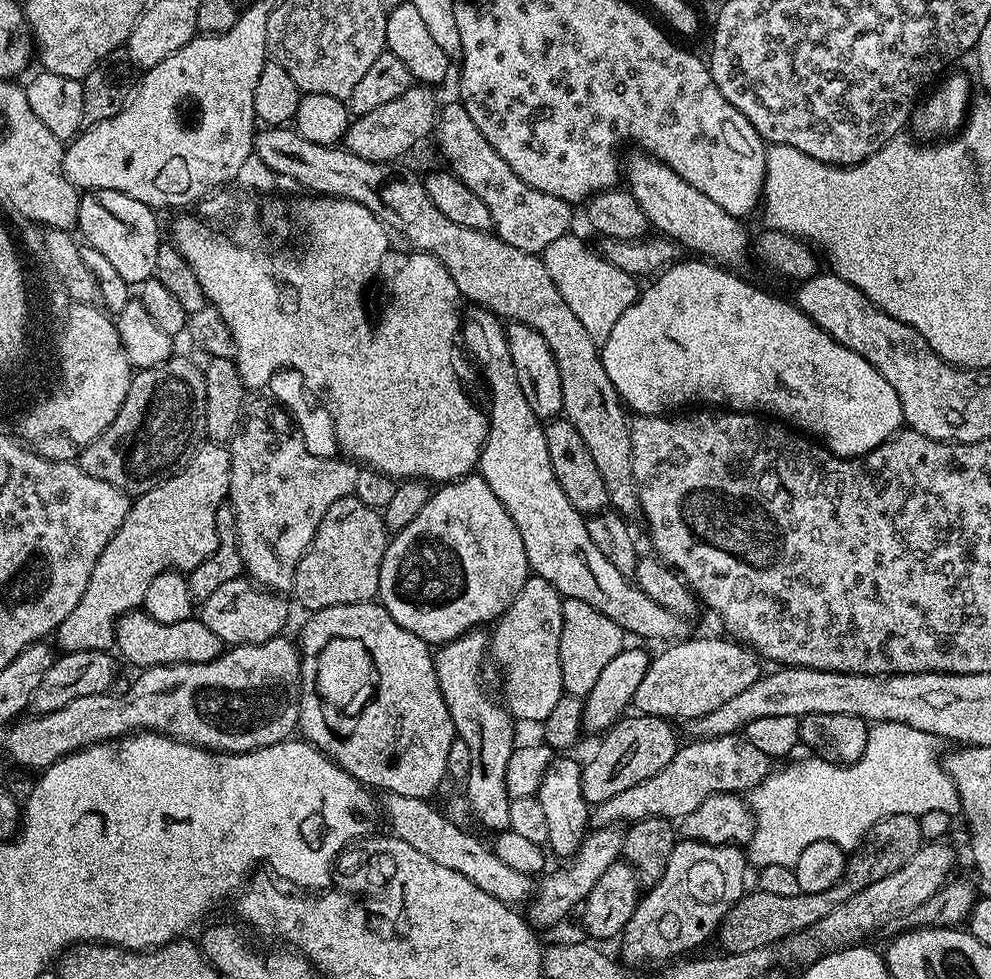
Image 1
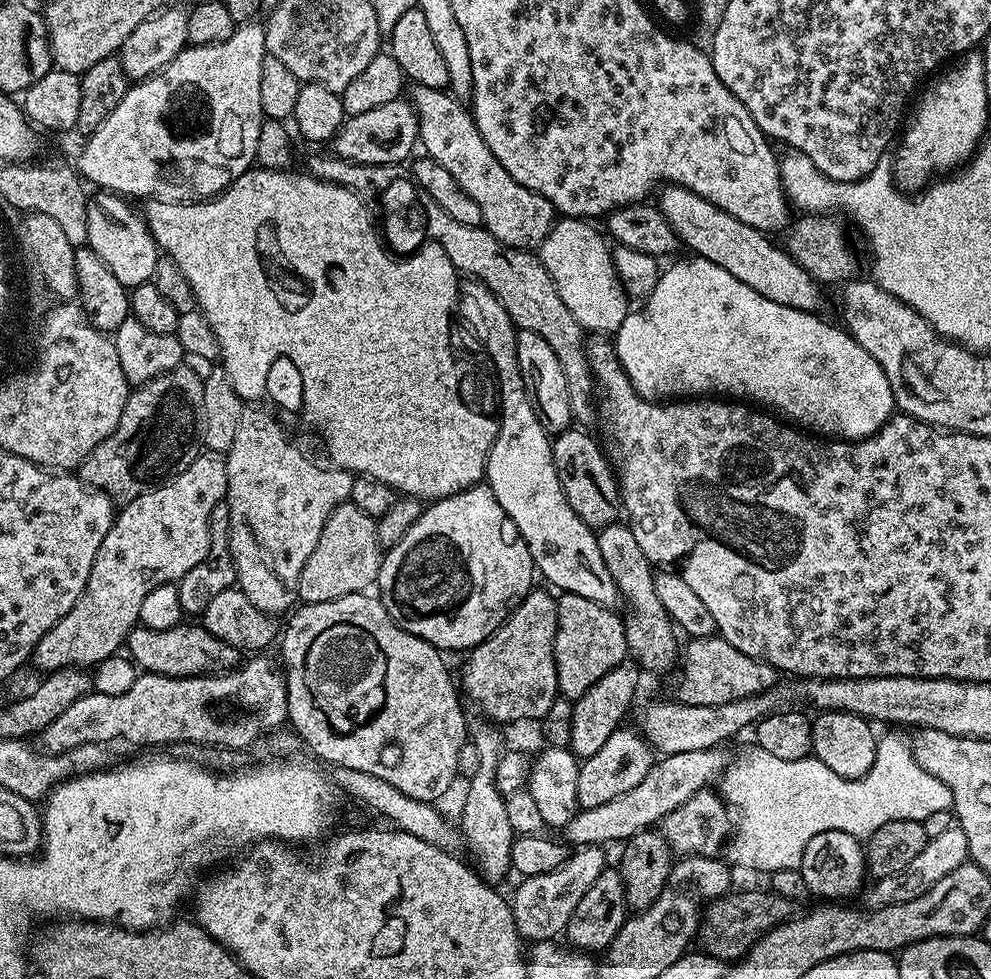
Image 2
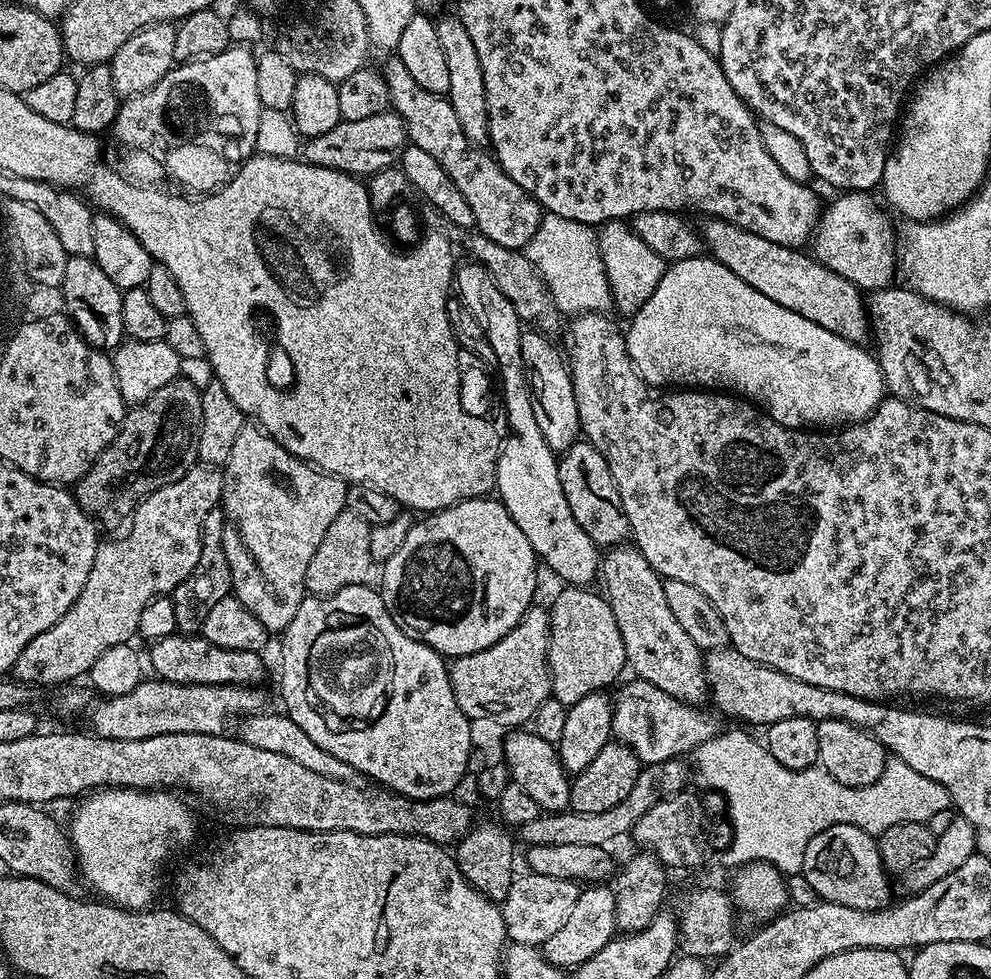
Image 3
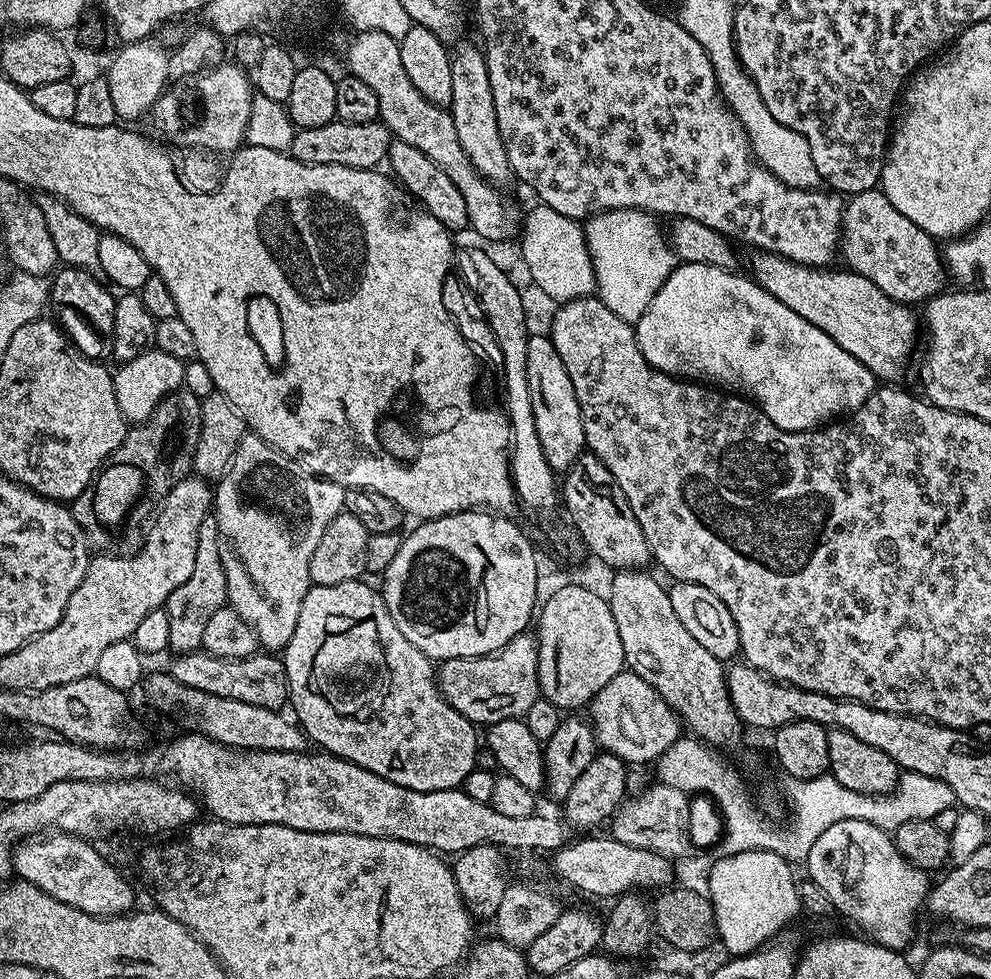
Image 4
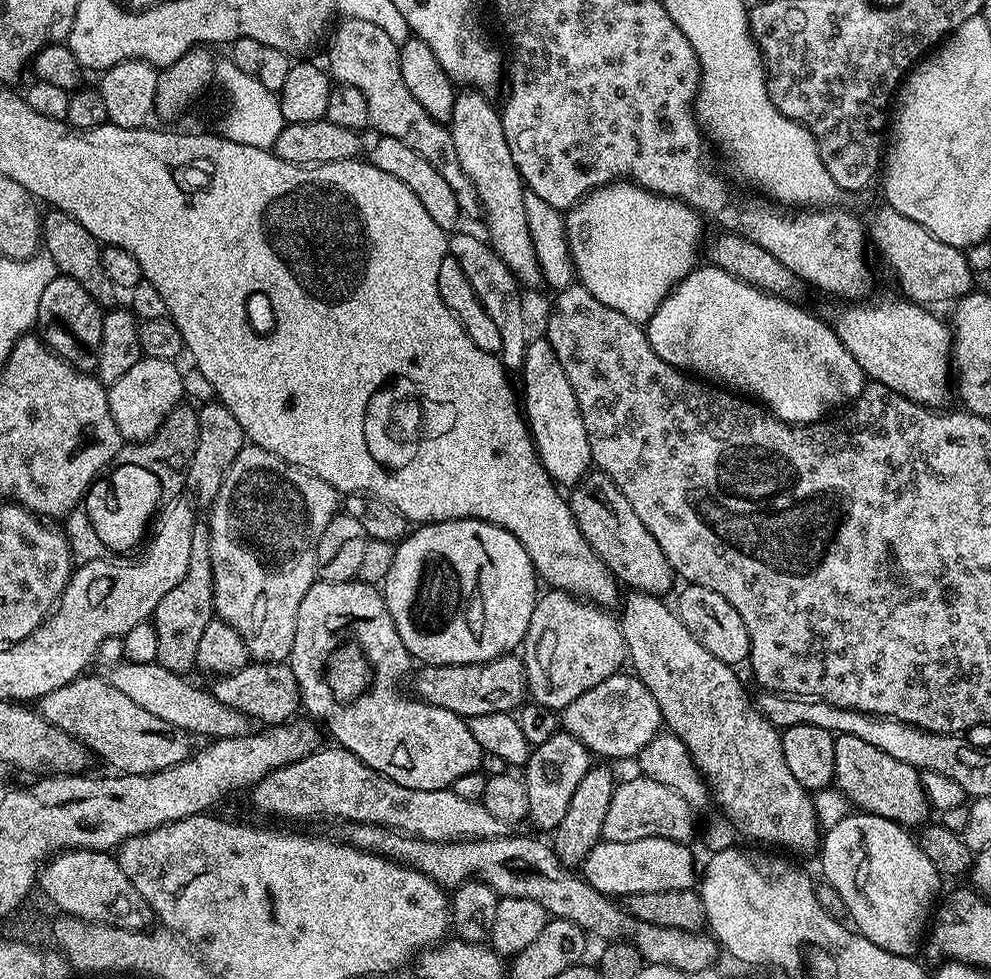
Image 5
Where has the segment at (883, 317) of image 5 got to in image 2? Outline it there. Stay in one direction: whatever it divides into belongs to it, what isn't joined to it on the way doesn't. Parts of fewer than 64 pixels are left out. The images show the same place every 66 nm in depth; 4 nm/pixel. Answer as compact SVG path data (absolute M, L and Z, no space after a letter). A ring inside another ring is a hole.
M668 184L659 189L659 196L660 212L666 218L666 222L670 222L674 232L678 234L681 245L692 251L689 253L695 254L699 259L714 262L714 266L722 266L722 270L734 274L734 278L738 278L738 282L746 282L746 286L750 286L750 290L758 290L758 294L762 294L762 298L770 298L770 302L778 302L781 306L790 306L794 310L803 312L816 312L819 309L819 304L824 300L823 294L820 293L822 291L820 281L815 280L810 274L806 274L806 270L802 270L802 266L798 266L798 262L794 262L794 258L789 252L785 252L777 241L776 244L772 241L775 239L759 232L754 226L746 226L746 222L738 222L738 218L734 218L734 214L726 214L726 210L714 206L714 202L706 202L706 198L694 194L688 188Z

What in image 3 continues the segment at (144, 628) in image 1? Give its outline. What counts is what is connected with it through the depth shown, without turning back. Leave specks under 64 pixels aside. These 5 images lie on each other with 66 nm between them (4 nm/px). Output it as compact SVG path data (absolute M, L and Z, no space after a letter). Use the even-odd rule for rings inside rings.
M177 634L151 641L146 660L157 677L175 684L194 686L226 686L227 684L259 685L264 676L264 656L250 650L226 650L214 646L202 634Z

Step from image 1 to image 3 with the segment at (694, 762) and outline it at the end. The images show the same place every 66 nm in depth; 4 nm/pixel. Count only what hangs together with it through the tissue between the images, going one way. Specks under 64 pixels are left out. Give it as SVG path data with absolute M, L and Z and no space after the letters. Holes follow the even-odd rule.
M683 759L667 760L657 764L645 764L638 774L638 782L634 782L634 790L618 802L618 806L610 806L610 810L602 810L598 814L582 814L565 810L563 812L544 812L538 818L522 825L525 845L528 846L598 846L603 848L611 845L611 840L619 836L627 837L632 828L658 802L667 796L676 796L685 791L684 784L690 780L690 768Z

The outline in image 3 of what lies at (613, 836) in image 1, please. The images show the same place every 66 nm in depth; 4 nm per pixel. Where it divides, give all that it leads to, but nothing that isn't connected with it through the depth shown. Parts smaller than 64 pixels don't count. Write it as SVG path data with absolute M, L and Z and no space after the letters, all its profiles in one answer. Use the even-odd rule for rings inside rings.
M542 874L517 875L510 886L510 894L500 904L500 913L506 926L508 940L513 944L540 948L562 926L566 926L566 918L574 911L574 905L582 891L575 880L562 878L546 878Z

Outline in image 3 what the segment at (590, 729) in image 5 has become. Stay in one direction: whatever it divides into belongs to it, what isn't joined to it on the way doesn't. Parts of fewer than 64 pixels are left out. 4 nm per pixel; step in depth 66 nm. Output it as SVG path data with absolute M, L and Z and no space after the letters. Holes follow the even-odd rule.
M639 678L623 684L619 685L620 693L615 693L612 702L612 734L619 743L634 750L641 765L687 757L722 731L722 724L715 720L717 717L711 711L703 712L703 707L687 704Z

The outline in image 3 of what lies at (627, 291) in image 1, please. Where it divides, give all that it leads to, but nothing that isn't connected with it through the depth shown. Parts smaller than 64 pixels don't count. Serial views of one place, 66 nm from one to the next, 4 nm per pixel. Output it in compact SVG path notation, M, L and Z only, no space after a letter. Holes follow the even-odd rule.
M551 214L541 215L540 225L530 238L526 255L544 280L552 303L561 313L607 313L613 307L612 287L600 253L600 237L593 225Z

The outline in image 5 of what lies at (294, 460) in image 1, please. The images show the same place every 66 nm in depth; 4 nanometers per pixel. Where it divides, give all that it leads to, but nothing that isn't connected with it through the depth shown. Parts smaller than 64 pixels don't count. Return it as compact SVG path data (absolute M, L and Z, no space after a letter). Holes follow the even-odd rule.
M248 444L234 458L234 462L222 482L222 490L218 490L216 499L210 505L212 520L207 521L208 531L212 533L212 577L214 578L212 606L219 619L234 626L234 630L238 630L238 634L242 634L248 647L249 657L253 661L262 664L282 664L291 657L294 630L298 626L298 606L302 606L302 598L306 598L306 590L310 590L310 586L315 584L318 579L316 574L318 538L322 538L326 526L330 526L332 519L338 515L341 504L341 493L337 492L334 486L330 486L330 482L322 482L322 478L311 476L309 472L297 468L295 464L286 463L282 458L270 454L270 450L262 450L257 444Z

